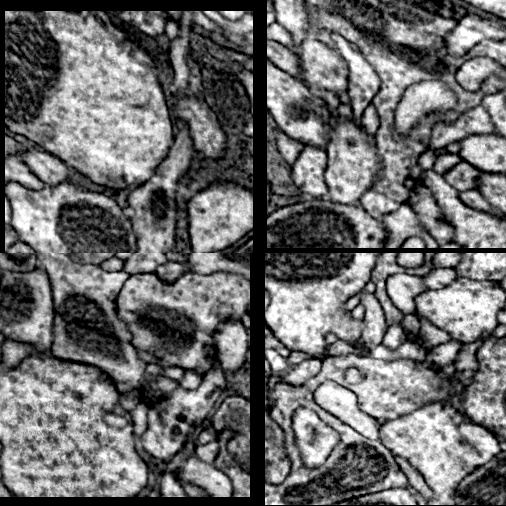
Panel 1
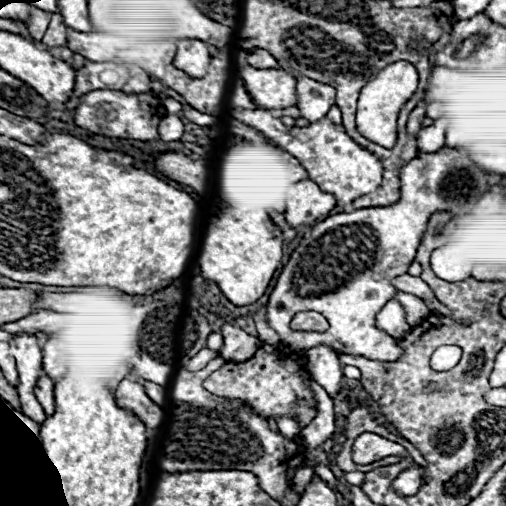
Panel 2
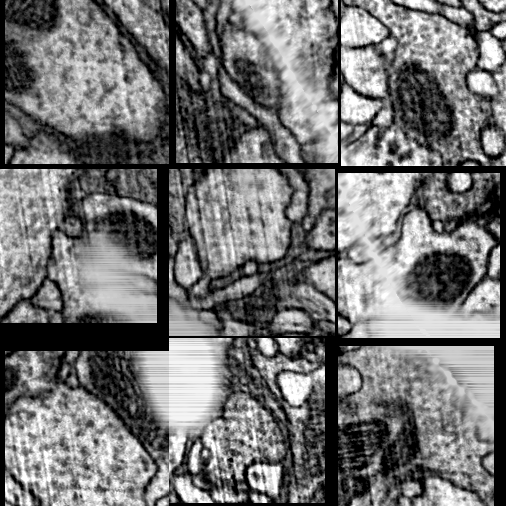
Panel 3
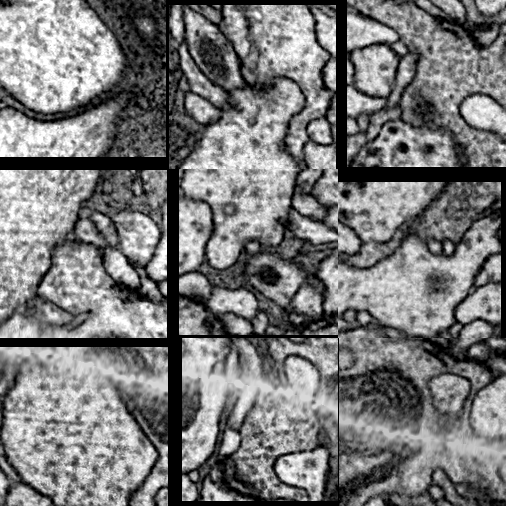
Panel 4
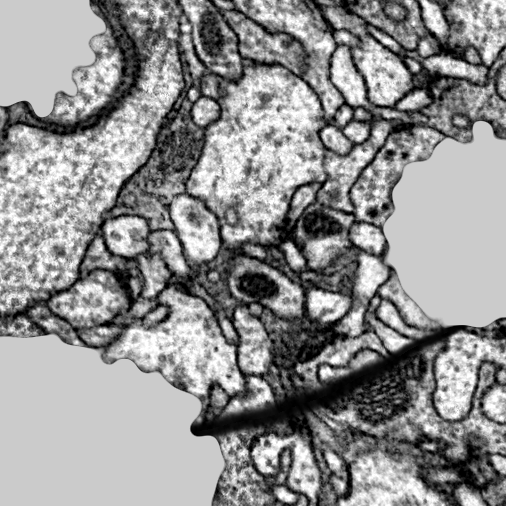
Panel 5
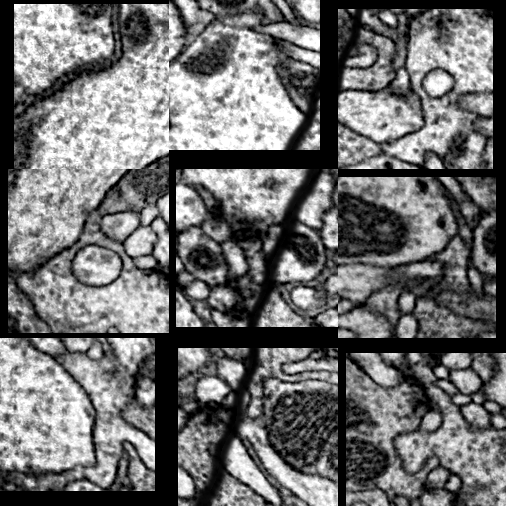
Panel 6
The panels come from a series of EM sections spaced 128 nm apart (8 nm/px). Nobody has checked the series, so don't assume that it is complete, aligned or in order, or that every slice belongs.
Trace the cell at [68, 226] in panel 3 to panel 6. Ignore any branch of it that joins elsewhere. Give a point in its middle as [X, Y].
[118, 226]

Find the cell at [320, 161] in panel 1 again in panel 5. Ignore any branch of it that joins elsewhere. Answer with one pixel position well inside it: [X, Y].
[364, 236]

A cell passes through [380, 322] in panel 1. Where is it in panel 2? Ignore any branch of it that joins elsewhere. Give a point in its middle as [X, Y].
[406, 283]

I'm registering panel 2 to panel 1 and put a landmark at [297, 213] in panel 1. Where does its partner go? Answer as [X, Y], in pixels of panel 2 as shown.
[313, 245]

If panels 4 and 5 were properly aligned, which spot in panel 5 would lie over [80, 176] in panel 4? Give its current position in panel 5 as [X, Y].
[95, 183]

